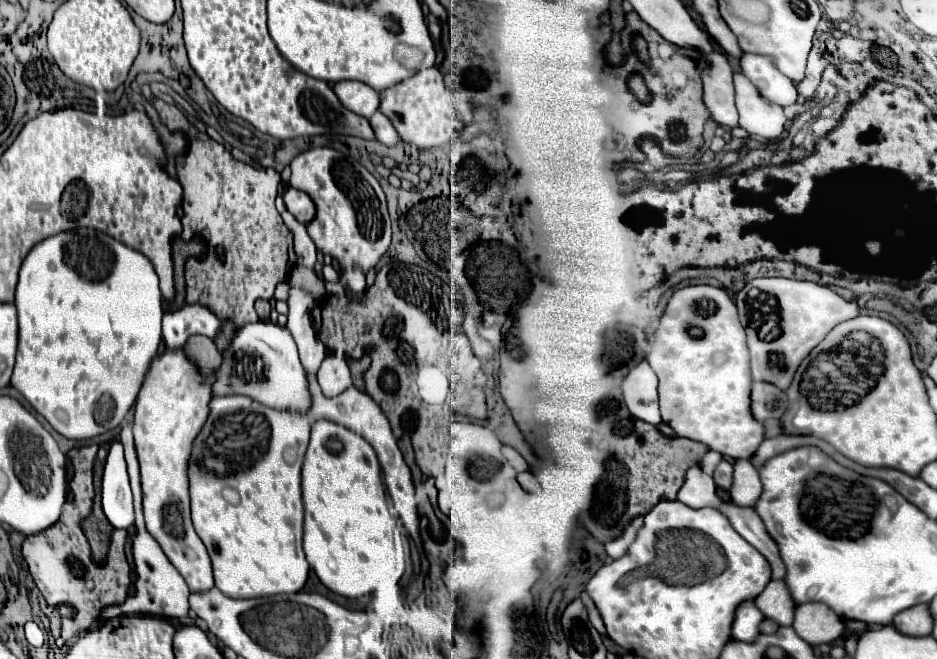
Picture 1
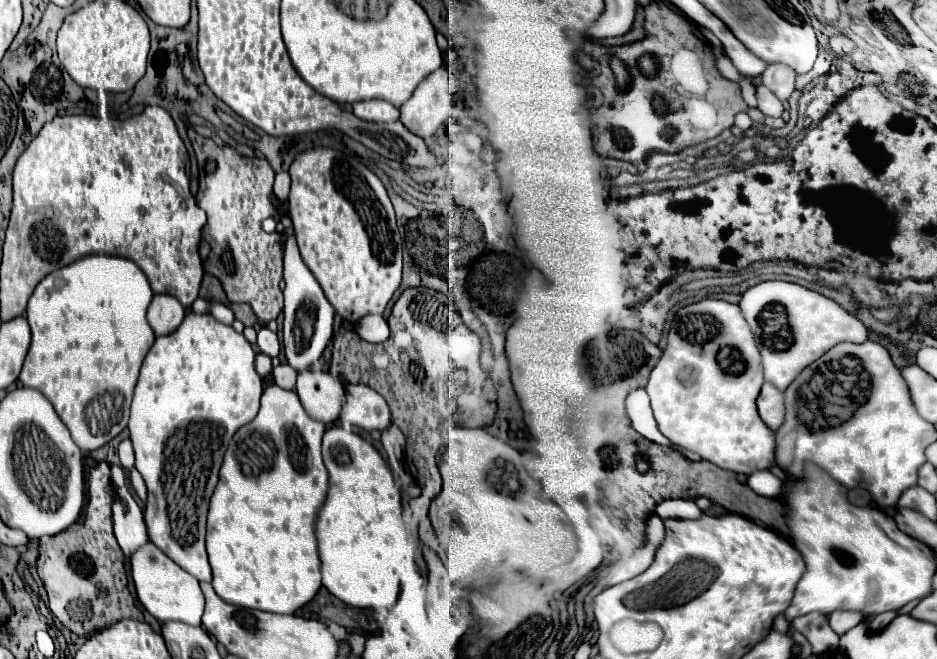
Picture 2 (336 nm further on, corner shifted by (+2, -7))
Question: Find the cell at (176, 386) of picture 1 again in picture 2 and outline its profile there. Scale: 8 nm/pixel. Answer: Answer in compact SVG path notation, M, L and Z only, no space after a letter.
M188 311L182 325L174 333L156 337L142 363L134 389L128 429L136 453L136 469L142 473L148 487L148 501L144 507L148 537L160 551L164 551L174 563L178 563L198 581L212 581L204 533L208 501L218 483L222 455L228 447L228 441L232 439L232 433L256 417L260 395L262 379L254 371L252 345L242 333L236 333L234 327L222 325L210 315L196 315Z

